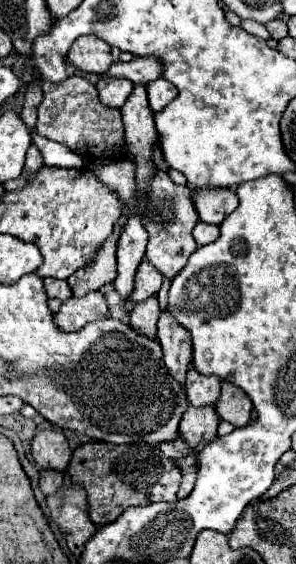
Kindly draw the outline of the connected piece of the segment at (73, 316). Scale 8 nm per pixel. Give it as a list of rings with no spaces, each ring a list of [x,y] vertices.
[[[89,292],[83,298],[69,298],[61,304],[59,312],[53,314],[57,328],[63,332],[75,332],[89,322],[109,316],[105,296],[101,292]]]

